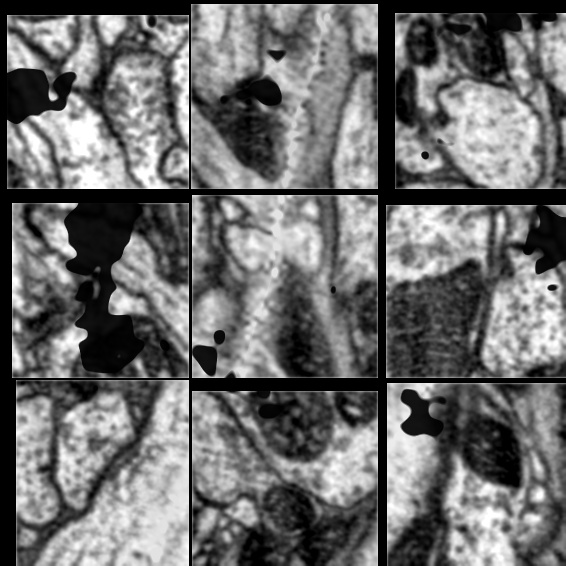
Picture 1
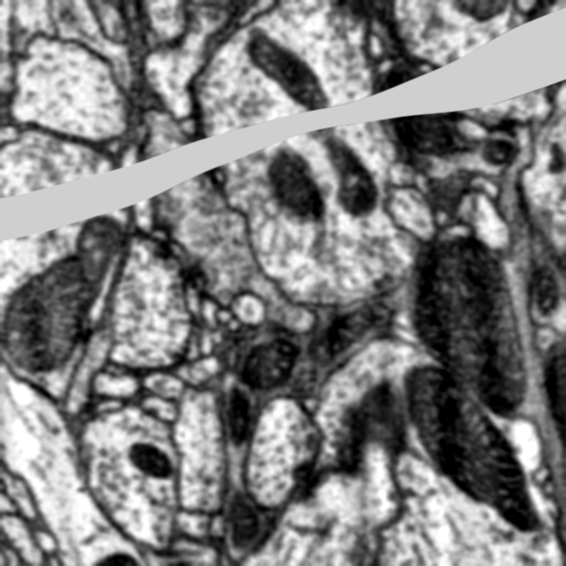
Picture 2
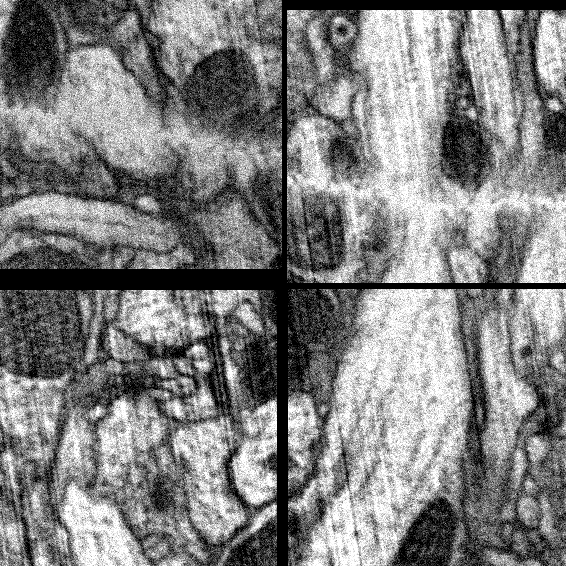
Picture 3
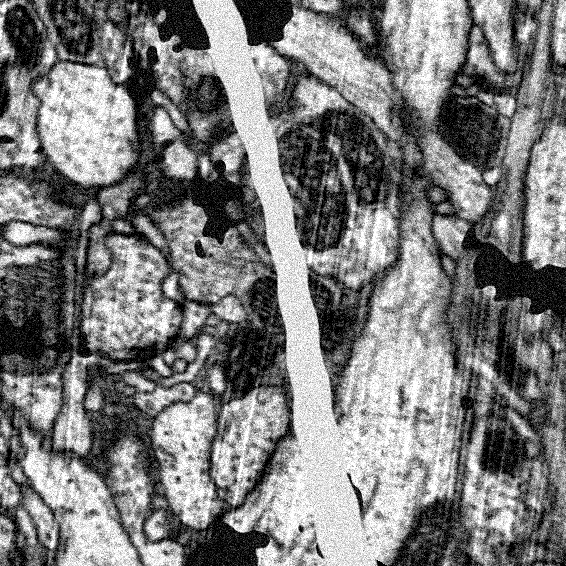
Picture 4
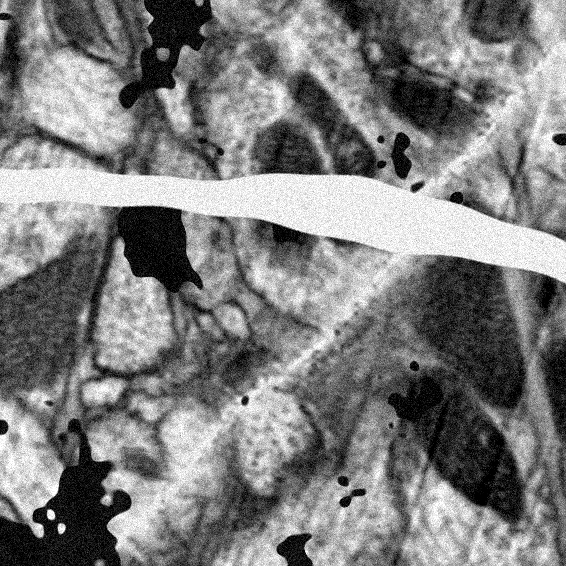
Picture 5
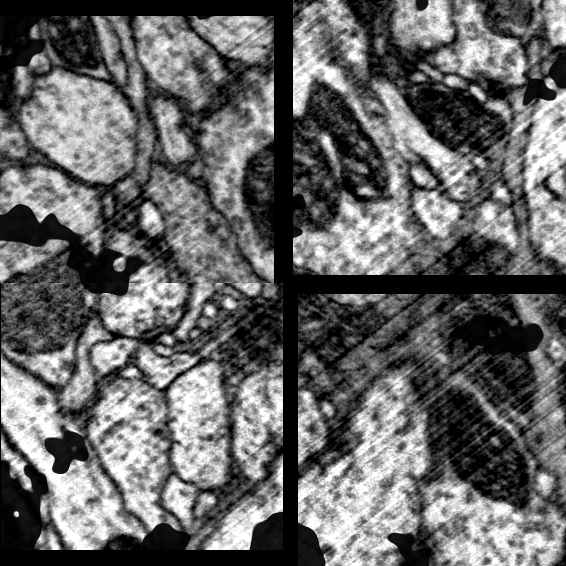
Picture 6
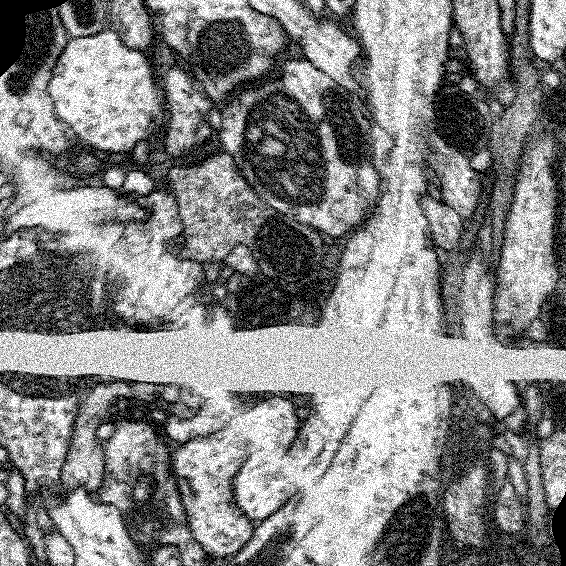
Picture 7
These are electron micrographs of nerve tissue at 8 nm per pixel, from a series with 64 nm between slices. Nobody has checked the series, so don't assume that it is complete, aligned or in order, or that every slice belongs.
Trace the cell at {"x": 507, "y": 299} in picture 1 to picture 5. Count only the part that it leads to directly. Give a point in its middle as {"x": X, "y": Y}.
{"x": 132, "y": 328}

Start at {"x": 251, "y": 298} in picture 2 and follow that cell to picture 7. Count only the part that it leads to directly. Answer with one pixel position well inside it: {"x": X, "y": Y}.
{"x": 239, "y": 258}

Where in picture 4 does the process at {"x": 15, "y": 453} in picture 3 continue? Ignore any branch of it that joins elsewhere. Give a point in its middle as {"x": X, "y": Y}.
{"x": 9, "y": 496}

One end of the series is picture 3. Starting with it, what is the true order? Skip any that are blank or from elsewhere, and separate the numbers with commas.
3, 7, 4, 1, 6, 5, 2

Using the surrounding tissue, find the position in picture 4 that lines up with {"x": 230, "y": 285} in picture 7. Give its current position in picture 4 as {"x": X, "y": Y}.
{"x": 220, "y": 335}

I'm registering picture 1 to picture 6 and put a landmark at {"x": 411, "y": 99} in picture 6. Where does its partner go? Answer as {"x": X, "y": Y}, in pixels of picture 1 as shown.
{"x": 211, "y": 121}

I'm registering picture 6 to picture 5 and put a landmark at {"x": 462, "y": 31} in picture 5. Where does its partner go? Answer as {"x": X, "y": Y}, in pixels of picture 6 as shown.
{"x": 475, "y": 27}

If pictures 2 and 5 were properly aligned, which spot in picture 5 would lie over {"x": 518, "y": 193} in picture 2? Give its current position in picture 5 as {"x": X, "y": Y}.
{"x": 521, "y": 152}

